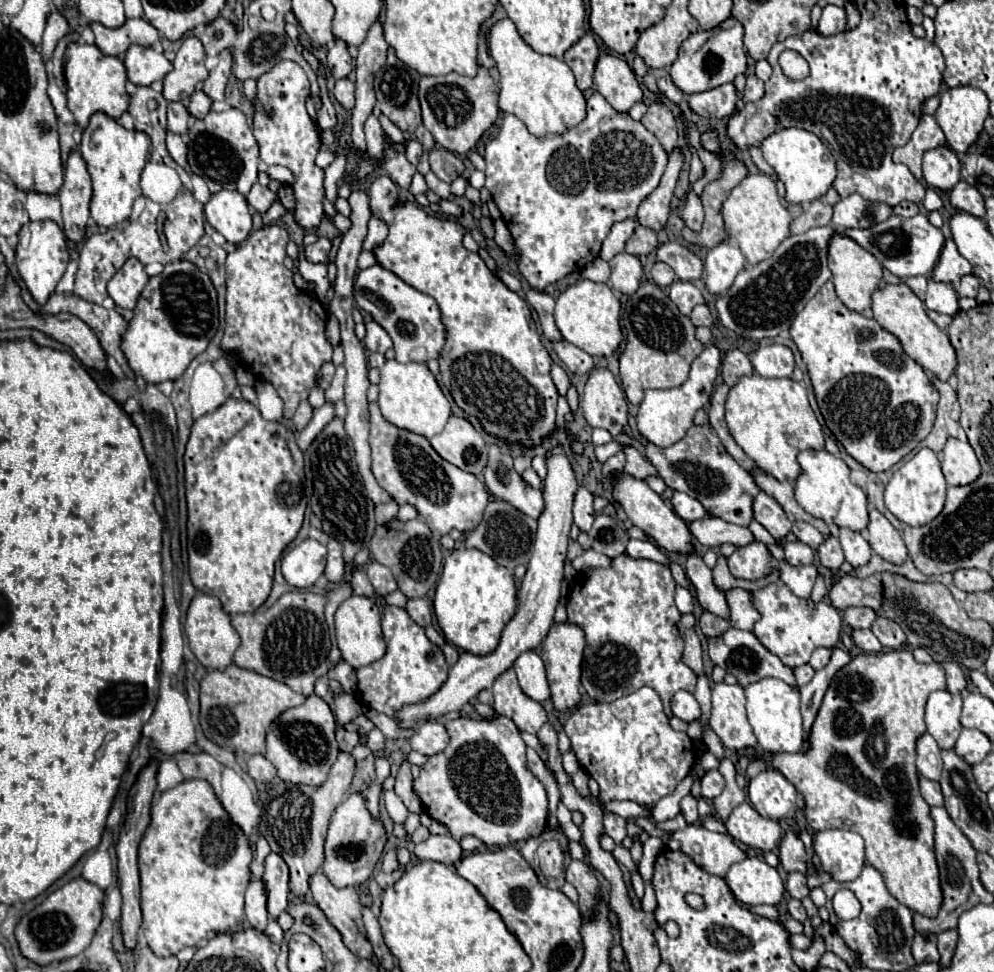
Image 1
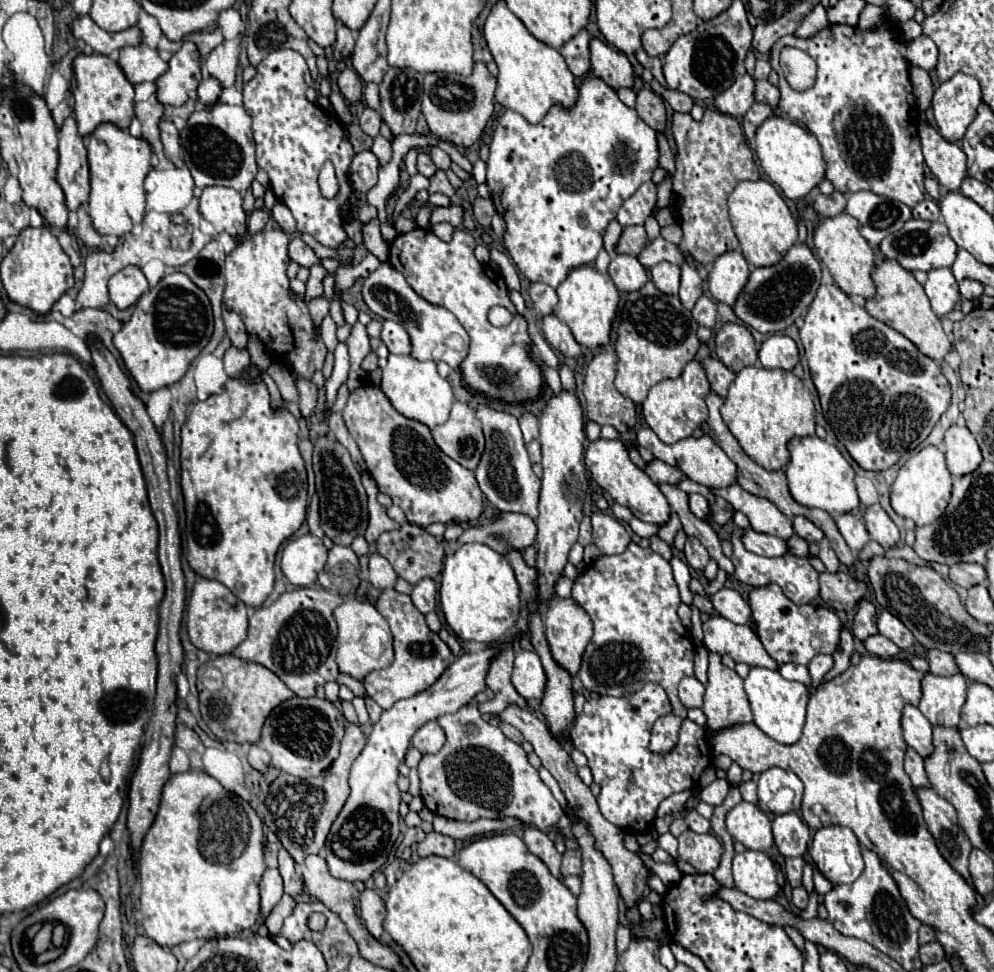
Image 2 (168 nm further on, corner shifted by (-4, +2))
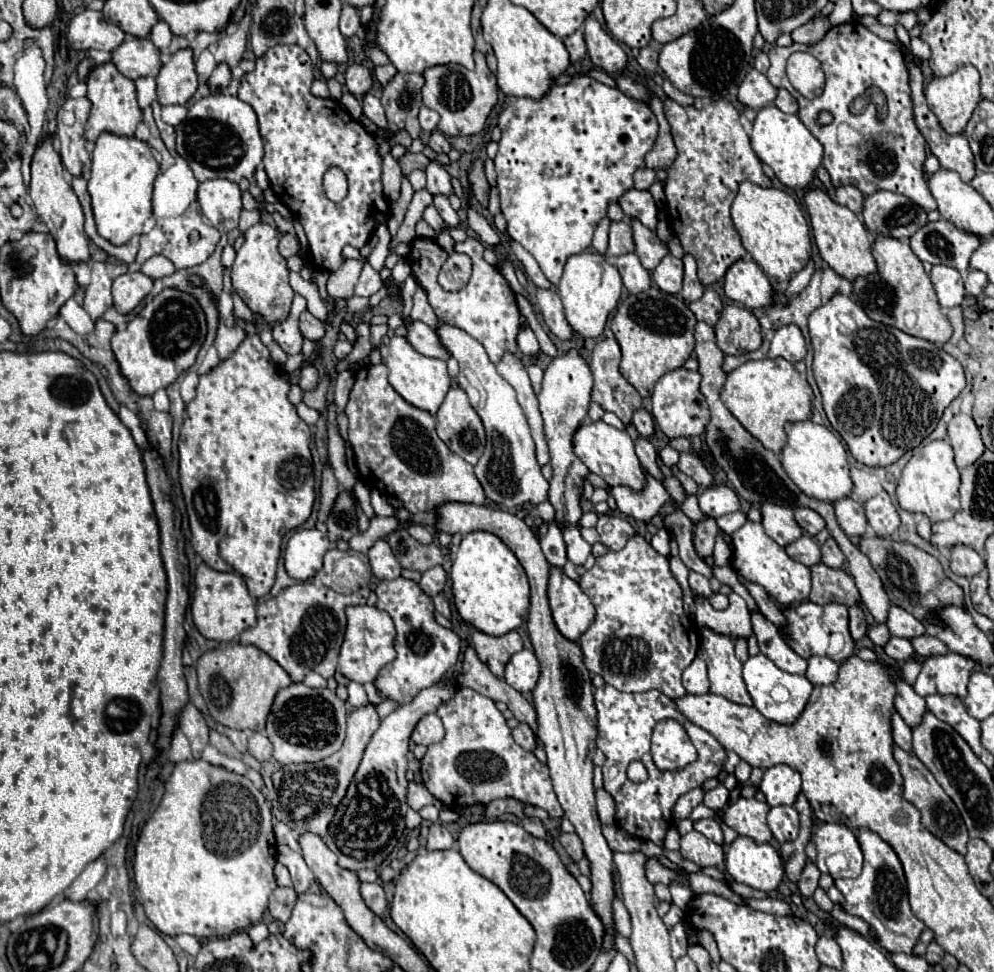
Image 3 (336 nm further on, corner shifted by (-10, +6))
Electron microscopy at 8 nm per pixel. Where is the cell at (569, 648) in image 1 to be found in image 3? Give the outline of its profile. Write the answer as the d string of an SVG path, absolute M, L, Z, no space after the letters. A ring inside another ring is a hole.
M555 567L549 577L549 605L559 633L573 643L591 627L595 619L595 607L581 591L579 583Z

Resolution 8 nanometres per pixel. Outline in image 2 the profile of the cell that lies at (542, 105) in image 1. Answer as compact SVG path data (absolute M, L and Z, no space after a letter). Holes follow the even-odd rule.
M497 1L493 5L483 25L483 37L499 67L495 101L499 101L505 109L521 113L529 123L539 123L555 103L561 103L565 107L571 107L575 103L577 85L563 55L557 49L535 39L523 21L507 9L505 1Z

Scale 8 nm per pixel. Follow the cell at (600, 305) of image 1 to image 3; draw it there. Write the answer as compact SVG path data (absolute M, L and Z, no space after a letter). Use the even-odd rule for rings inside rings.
M583 251L579 255L571 255L565 263L565 271L559 283L559 297L565 307L567 323L583 337L599 337L605 329L609 313L617 307L621 297L621 275L619 271L605 261L605 257L597 251Z

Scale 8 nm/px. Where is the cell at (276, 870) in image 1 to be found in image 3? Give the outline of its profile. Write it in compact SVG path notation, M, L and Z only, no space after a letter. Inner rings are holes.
M279 845L277 847L277 861L289 869L291 879L293 879L293 889L297 893L305 893L311 887L315 877L299 853L293 853L287 845Z

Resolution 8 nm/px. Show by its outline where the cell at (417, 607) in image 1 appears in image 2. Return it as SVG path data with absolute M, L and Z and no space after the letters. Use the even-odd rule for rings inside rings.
M421 579L415 587L413 587L413 593L411 593L411 599L413 599L413 605L425 615L429 611L435 609L435 581L433 579Z

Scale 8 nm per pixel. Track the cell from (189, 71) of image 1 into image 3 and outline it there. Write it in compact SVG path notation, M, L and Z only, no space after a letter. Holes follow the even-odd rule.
M179 49L157 75L157 95L161 105L185 105L197 91L197 71L191 49Z

